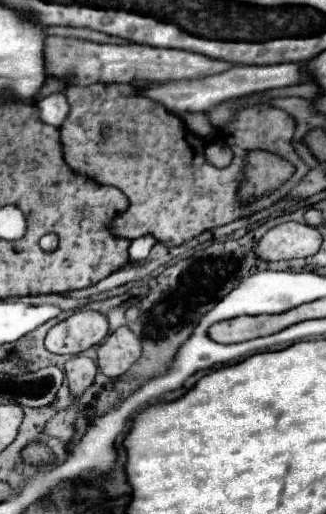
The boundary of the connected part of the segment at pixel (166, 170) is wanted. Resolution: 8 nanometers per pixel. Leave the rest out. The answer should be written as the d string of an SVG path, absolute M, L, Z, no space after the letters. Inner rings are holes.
M94 83L92 87L70 85L66 89L66 97L70 103L70 117L66 117L66 119L70 119L72 125L82 125L78 129L76 127L70 129L70 127L66 127L66 121L64 121L64 125L60 127L66 163L72 167L72 171L76 171L80 175L88 175L96 183L118 187L130 201L128 211L112 227L114 235L118 235L118 237L124 237L124 235L142 237L146 233L152 233L158 241L162 241L166 245L180 245L184 241L200 235L206 229L226 225L234 219L248 217L264 207L270 207L272 203L280 201L308 171L304 161L294 153L294 149L290 145L292 135L294 135L294 119L288 117L282 109L270 107L266 103L246 107L228 125L228 133L232 133L232 135L224 137L224 141L234 151L234 161L226 169L216 169L210 163L206 163L206 159L204 159L202 139L198 135L194 135L190 129L186 129L184 121L176 113L170 113L164 105L142 97L134 85L128 85L128 83L120 83L120 85L118 83ZM254 149L270 151L270 153L290 161L294 165L296 173L284 185L280 185L280 189L274 189L272 193L256 197L254 201L246 203L238 197L238 191L244 181L246 157Z

